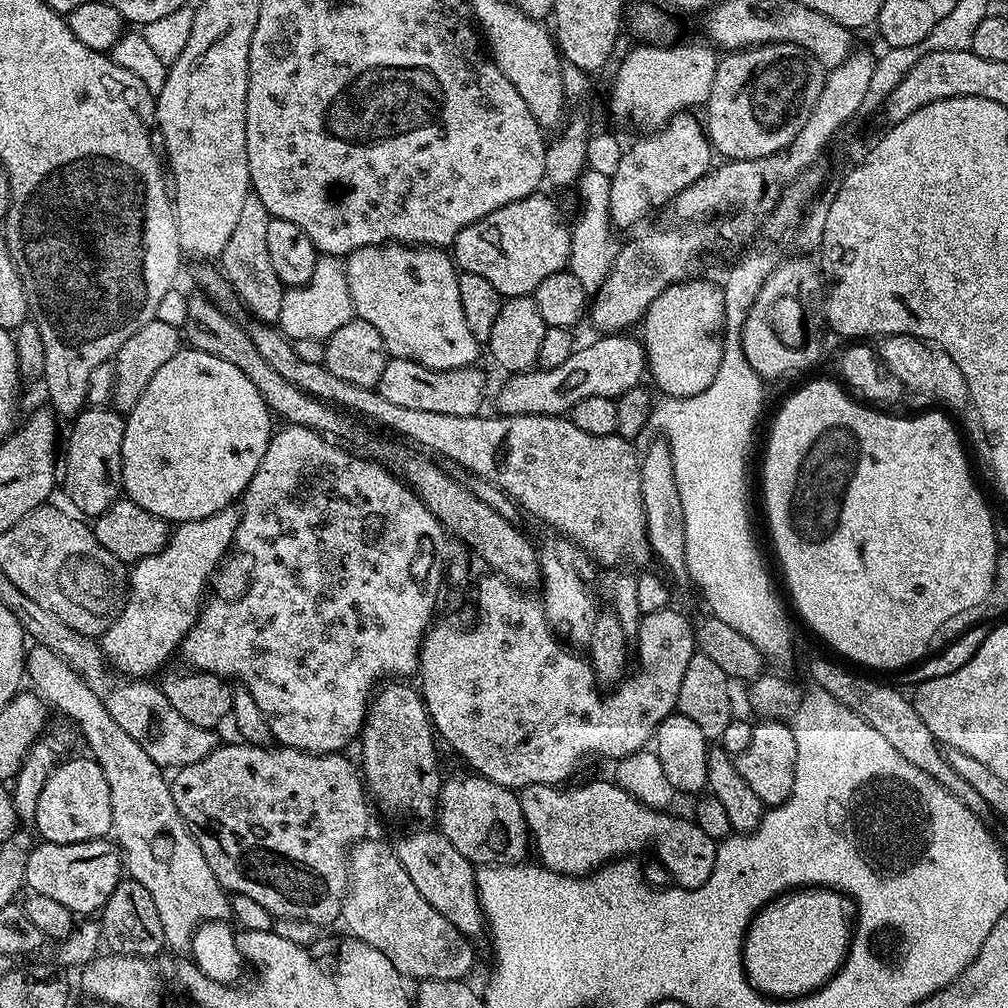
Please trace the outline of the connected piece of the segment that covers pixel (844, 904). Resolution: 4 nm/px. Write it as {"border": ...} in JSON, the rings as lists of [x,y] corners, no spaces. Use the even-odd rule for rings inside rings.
{"border":[[[802,886],[781,903],[784,924],[748,924],[746,964],[758,1000],[782,1005],[804,1002],[804,992],[820,986],[838,964],[850,964],[838,962],[846,942],[846,922],[852,920],[849,904],[850,898],[824,894],[822,886]]]}

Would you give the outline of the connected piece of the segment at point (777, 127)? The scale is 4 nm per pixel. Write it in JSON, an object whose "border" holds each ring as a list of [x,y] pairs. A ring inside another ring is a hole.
{"border":[[[759,44],[756,48],[729,51],[725,56],[728,57],[717,63],[714,86],[706,105],[706,131],[713,149],[729,160],[757,160],[783,152],[794,142],[802,126],[806,126],[818,94],[822,94],[826,70],[816,56],[793,44]]]}

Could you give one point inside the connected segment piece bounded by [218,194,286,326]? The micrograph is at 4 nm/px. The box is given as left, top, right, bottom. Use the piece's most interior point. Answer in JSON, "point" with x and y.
{"point":[246,264]}

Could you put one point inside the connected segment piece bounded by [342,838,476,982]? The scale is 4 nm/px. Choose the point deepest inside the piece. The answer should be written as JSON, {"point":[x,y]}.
{"point":[382,907]}

